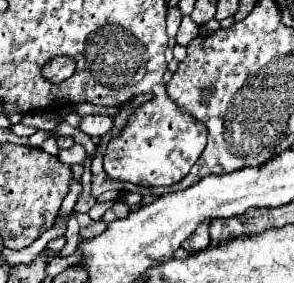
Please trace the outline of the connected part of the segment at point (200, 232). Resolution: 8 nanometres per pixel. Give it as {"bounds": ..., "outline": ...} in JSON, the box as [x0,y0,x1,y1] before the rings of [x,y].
{"bounds":[182,221,210,251],"outline":[[[204,221],[200,227],[194,229],[192,237],[188,237],[188,241],[184,241],[182,249],[186,251],[200,251],[206,249],[210,245],[210,235],[208,235],[208,221]]]}

